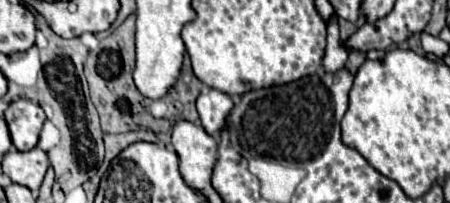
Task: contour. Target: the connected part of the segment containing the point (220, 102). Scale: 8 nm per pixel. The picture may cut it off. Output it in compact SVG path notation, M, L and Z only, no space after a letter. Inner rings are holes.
M203 88L203 92L197 98L197 112L201 116L201 122L205 130L209 130L209 134L213 136L217 136L217 130L221 130L221 126L225 124L225 118L231 108L231 96L215 88Z

